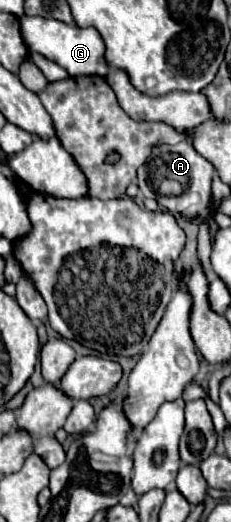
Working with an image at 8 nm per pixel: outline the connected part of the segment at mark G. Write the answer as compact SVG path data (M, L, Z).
M22 16L20 18L22 36L28 44L28 50L40 52L48 60L60 64L70 76L106 76L110 66L106 62L106 46L102 42L102 36L96 32L96 28L80 28L70 26L54 18L42 18L42 16Z

